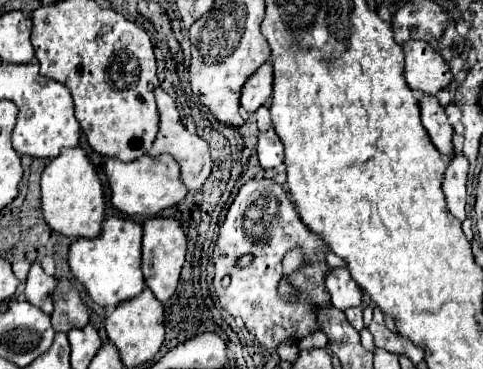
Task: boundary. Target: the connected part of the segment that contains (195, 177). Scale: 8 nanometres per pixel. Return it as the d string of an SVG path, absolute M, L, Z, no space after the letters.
M160 87L156 89L156 103L158 103L158 113L160 113L160 131L156 135L156 141L152 145L152 149L148 151L148 155L160 155L160 153L168 153L176 159L176 163L180 165L180 179L184 183L186 189L196 191L204 185L204 181L210 175L210 151L208 151L208 143L204 139L200 139L198 135L192 135L186 131L186 127L180 121L178 109L174 105L174 99L170 95L166 95Z

